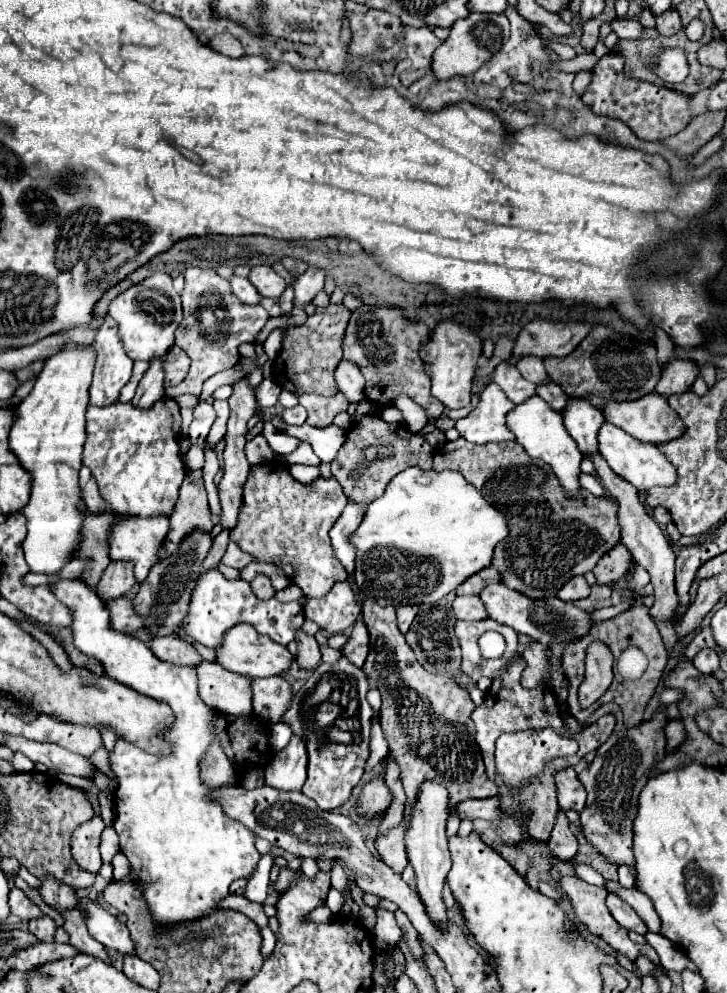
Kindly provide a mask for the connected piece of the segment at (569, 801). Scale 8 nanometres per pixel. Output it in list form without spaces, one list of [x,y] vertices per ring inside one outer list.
[[[566,768],[560,774],[556,774],[556,786],[558,786],[558,804],[562,808],[572,808],[576,812],[582,812],[586,806],[586,790],[582,788],[582,782],[578,780],[578,774],[574,768]]]

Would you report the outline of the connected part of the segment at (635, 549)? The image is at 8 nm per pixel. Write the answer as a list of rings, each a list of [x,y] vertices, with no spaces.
[[[594,452],[594,456],[586,456],[584,454],[584,458],[588,458],[588,460],[594,462],[598,480],[602,482],[602,486],[606,488],[606,492],[618,502],[618,522],[620,522],[620,528],[622,528],[622,544],[632,552],[632,558],[638,564],[634,568],[634,576],[628,582],[622,578],[614,586],[638,592],[642,586],[646,586],[650,582],[650,576],[652,576],[652,584],[654,584],[654,590],[656,590],[656,602],[650,608],[650,616],[672,620],[672,616],[676,614],[676,606],[678,606],[678,596],[676,596],[676,590],[674,590],[674,560],[676,560],[676,554],[672,552],[668,540],[660,532],[660,526],[654,522],[654,518],[638,502],[636,488],[630,482],[622,480],[614,470],[610,470],[608,464],[606,464],[606,460],[598,452]]]

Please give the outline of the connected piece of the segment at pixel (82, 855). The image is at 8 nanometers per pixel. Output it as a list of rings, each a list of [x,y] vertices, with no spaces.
[[[94,816],[86,824],[80,824],[72,834],[72,856],[78,862],[78,866],[88,872],[98,872],[102,866],[98,852],[102,830],[104,830],[102,818]]]

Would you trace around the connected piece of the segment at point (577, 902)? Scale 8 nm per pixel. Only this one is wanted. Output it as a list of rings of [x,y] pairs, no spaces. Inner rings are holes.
[[[562,876],[562,878],[558,880],[558,890],[564,892],[566,898],[570,900],[572,910],[574,910],[574,914],[576,914],[576,920],[582,922],[582,924],[584,924],[592,934],[596,934],[598,938],[604,938],[604,942],[606,942],[608,946],[612,946],[616,952],[624,954],[628,960],[636,960],[638,956],[646,956],[646,958],[650,958],[650,960],[654,962],[654,958],[658,958],[656,950],[654,950],[650,944],[636,944],[636,942],[632,942],[632,940],[628,938],[628,930],[622,928],[622,926],[612,918],[612,914],[608,912],[608,908],[606,908],[606,904],[604,904],[606,894],[608,894],[604,888],[586,884],[586,882],[582,882],[580,878],[576,878],[576,876]]]

